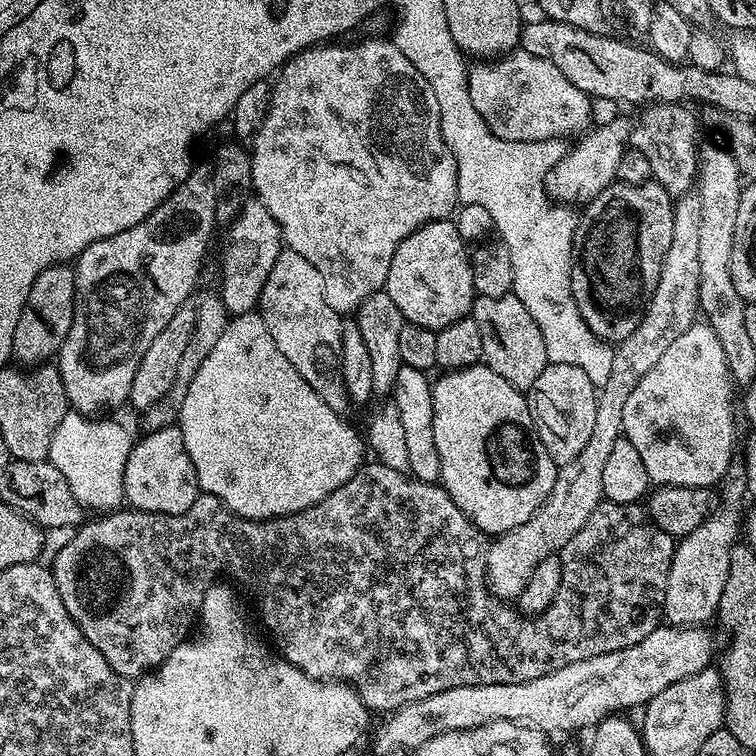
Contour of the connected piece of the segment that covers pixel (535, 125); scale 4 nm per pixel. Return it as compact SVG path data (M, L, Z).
M516 50L491 62L473 64L466 72L470 102L495 136L514 142L542 142L569 138L589 127L593 101L552 62Z

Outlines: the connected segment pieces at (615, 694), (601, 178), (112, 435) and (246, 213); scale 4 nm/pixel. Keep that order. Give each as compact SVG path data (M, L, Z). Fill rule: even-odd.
M661 624L634 646L628 646L624 650L610 651L609 654L592 656L586 660L578 660L562 668L554 667L550 674L532 679L530 682L504 683L494 686L460 686L444 690L439 694L432 694L429 698L419 699L418 702L408 703L397 709L381 728L376 746L382 752L392 752L396 748L405 748L411 752L442 733L461 732L463 729L478 728L500 720L523 723L545 734L595 727L609 715L627 711L626 708L643 707L650 698L654 698L655 694L660 694L674 682L692 677L709 667L713 661L711 658L714 654L714 640L708 630L702 626L682 628L679 625Z
M617 118L609 124L593 127L577 148L569 147L565 156L548 171L548 176L544 179L544 187L553 201L565 206L583 206L598 194L602 194L602 190L606 190L616 180L618 162L631 134L632 124L623 118Z
M70 410L54 430L48 451L48 459L66 478L76 500L90 510L112 510L124 500L125 466L134 438L122 425L108 419L91 418Z
M252 198L245 203L240 211L240 215L231 221L232 229L228 232L228 241L220 248L220 288L218 295L225 309L229 314L239 314L242 312L251 312L260 303L262 286L266 286L266 278L282 251L282 237L280 228L276 224L275 218L262 206L262 202Z

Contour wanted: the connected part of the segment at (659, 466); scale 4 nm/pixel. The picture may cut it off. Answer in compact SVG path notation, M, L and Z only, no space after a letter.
M697 322L693 324L690 330L686 330L686 334L682 334L682 338L674 341L670 350L666 350L666 354L662 354L662 358L658 358L654 370L650 370L650 374L646 374L646 378L642 378L642 382L638 382L638 386L634 386L630 398L626 398L626 410L622 410L622 422L624 423L622 436L623 439L634 442L634 447L638 449L638 455L642 457L642 462L646 466L648 479L653 485L669 484L670 486L682 486L683 488L708 490L711 489L711 484L712 487L719 485L720 481L724 479L726 470L734 463L732 443L736 440L736 424L732 421L732 388L734 389L734 381L732 375L728 373L726 354L722 354L722 342L718 342L714 330L704 322Z

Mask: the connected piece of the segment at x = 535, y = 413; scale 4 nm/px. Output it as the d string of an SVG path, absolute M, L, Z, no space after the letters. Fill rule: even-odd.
M549 363L548 368L538 374L538 382L527 389L526 399L536 439L556 465L563 466L578 458L578 454L582 454L582 446L590 442L597 395L598 389L582 370L578 370L578 366L565 364Z

